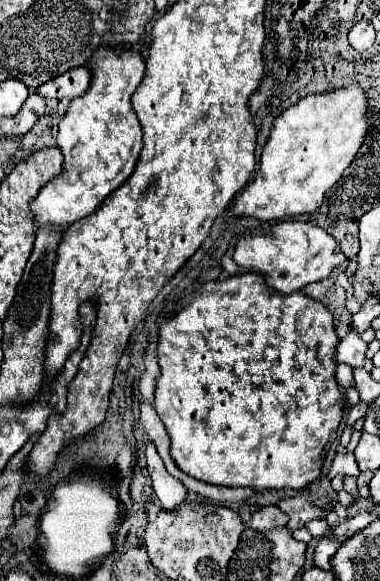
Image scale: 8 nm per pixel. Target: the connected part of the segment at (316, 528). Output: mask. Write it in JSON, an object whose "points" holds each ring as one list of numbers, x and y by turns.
{"points":[[323,519,311,521,311,523,307,525,307,529,311,531,311,535,313,535,315,539,321,539,321,535,329,535,329,531,331,531,331,527,327,525,327,521,323,521]]}

